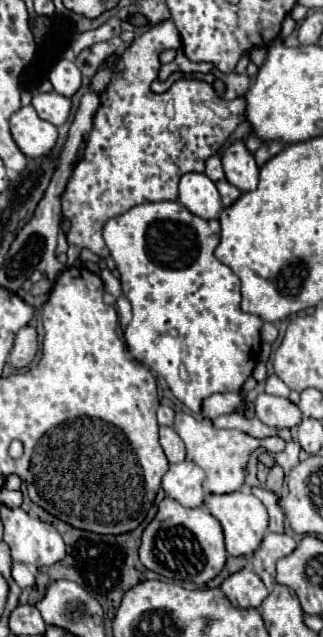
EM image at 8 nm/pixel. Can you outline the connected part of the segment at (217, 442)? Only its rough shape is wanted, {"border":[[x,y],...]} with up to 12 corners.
{"border":[[175,414],[187,460],[205,490],[241,490],[257,448],[283,452],[281,436],[219,430],[209,418]]}

